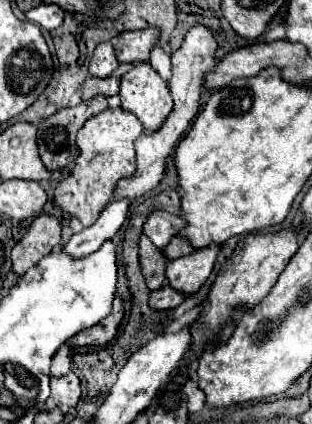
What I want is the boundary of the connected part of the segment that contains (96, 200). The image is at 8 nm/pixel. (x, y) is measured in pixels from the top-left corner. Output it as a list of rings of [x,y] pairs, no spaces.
[[[105,109],[99,115],[85,121],[77,133],[79,155],[73,163],[73,169],[67,179],[63,179],[55,189],[55,205],[63,209],[69,217],[75,217],[89,227],[97,221],[99,213],[113,199],[117,183],[133,175],[135,167],[135,141],[143,135],[143,125],[137,123],[137,117],[123,109]]]

